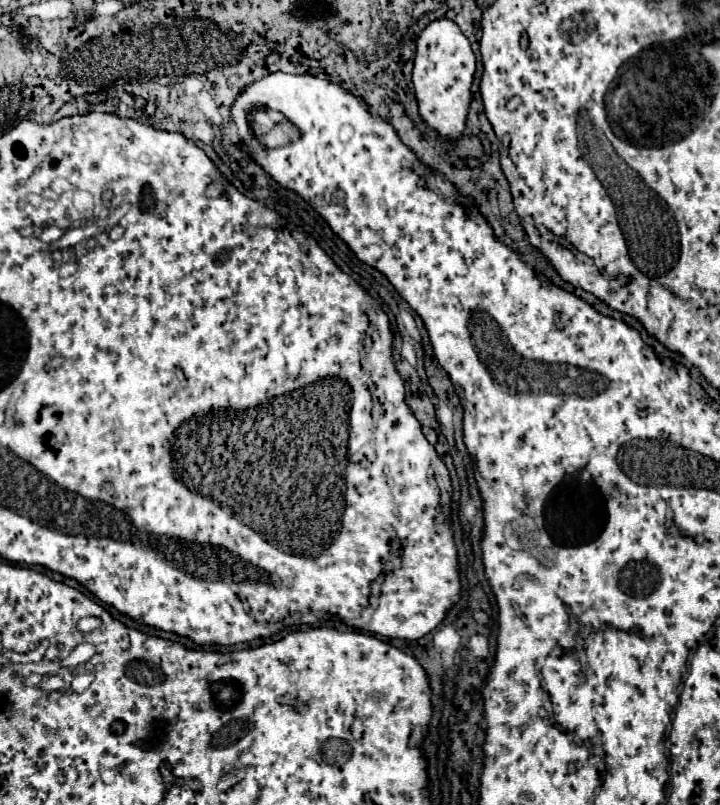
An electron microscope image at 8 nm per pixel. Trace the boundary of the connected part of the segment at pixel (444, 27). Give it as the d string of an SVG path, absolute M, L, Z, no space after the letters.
M436 20L416 40L416 58L412 70L412 82L418 100L418 112L422 122L440 134L442 140L458 142L466 130L468 110L472 102L472 80L476 72L476 58L470 48L470 40L460 32L452 20Z

